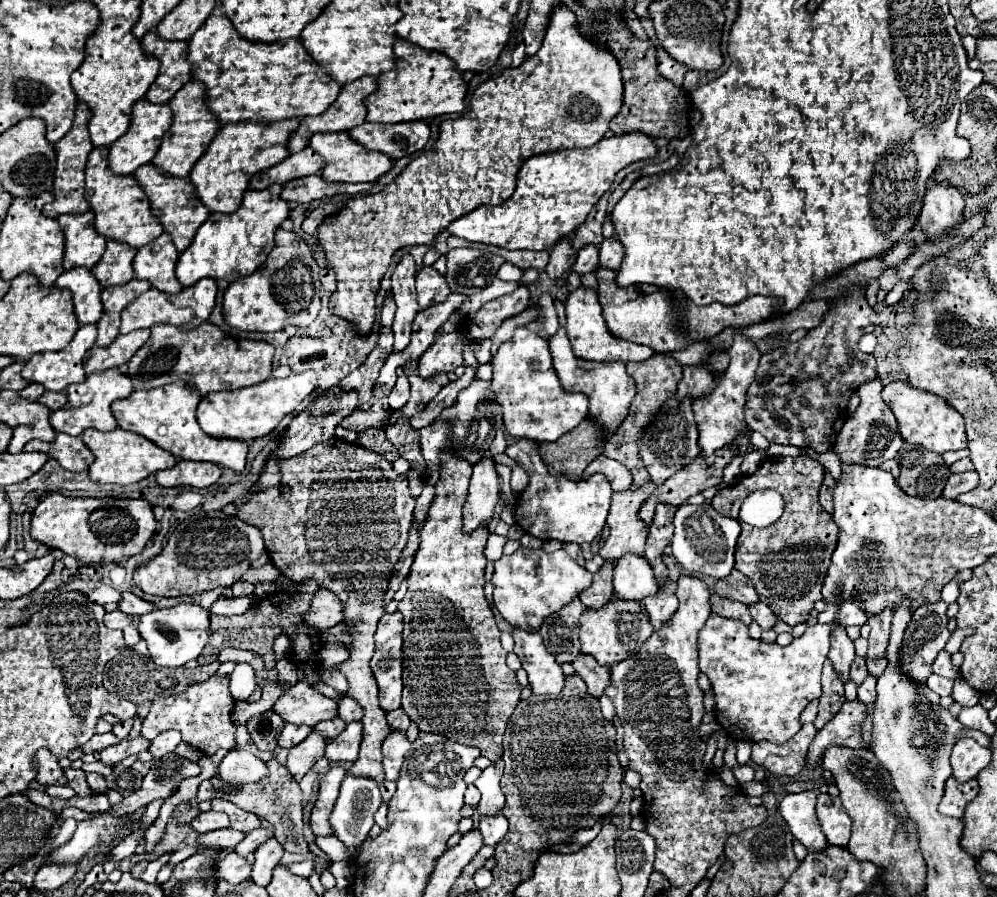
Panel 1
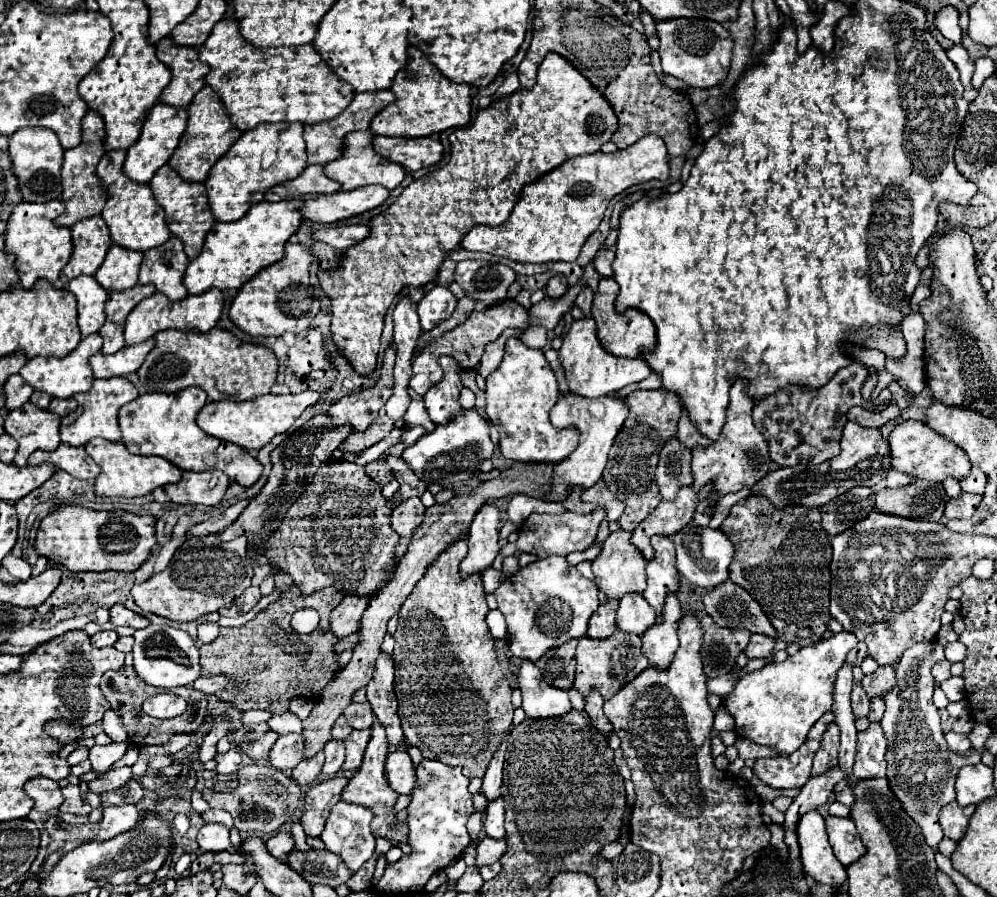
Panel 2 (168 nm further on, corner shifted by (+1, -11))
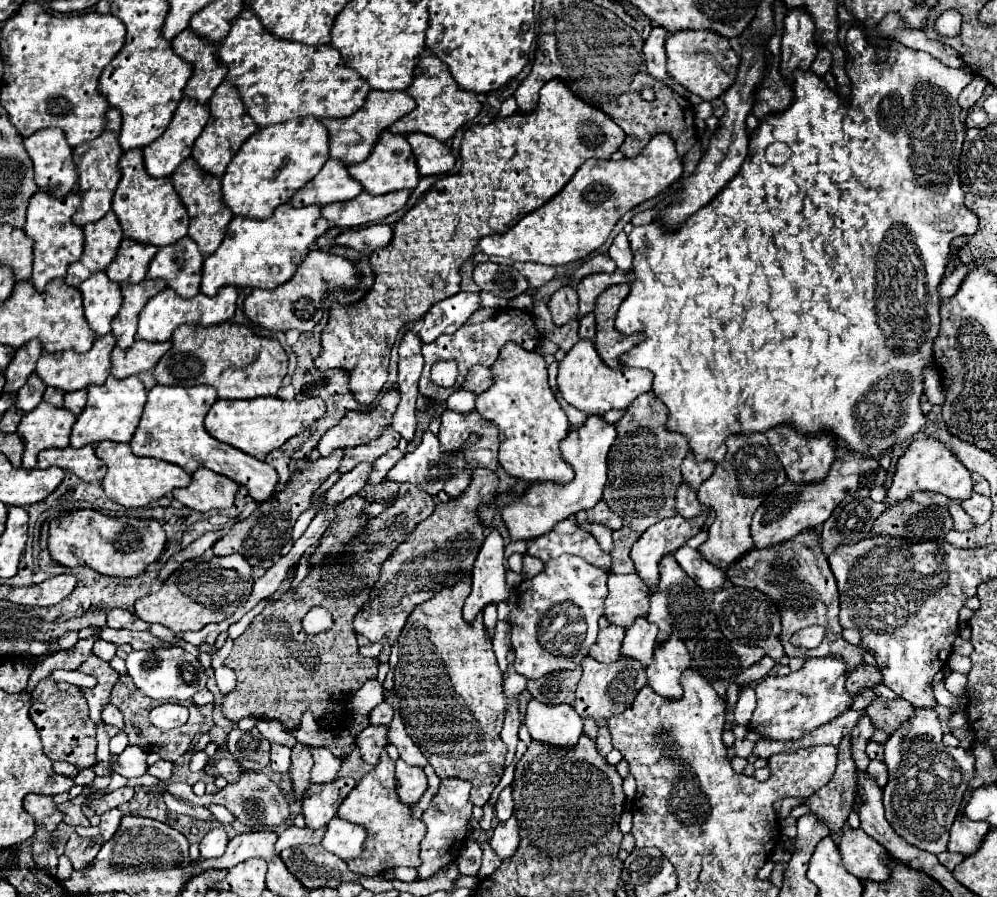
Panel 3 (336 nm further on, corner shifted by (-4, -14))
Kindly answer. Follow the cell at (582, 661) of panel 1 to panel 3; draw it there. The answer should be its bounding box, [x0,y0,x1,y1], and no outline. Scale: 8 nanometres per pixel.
[596,726,612,756]

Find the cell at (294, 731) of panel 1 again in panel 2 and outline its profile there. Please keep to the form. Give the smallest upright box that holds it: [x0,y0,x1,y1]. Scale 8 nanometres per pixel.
[269,735,305,771]

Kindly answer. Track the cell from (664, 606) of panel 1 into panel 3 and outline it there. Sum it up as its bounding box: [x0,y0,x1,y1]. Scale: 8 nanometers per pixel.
[646,636,690,700]

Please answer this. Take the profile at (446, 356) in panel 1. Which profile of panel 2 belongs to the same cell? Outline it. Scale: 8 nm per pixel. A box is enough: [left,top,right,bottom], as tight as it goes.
[425,355,463,423]

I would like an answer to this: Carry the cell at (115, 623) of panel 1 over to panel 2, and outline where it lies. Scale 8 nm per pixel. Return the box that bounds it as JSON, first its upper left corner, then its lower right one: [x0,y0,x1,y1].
[91,631,117,647]

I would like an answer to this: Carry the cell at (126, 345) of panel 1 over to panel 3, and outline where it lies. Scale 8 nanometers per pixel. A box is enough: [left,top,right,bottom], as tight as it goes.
[110,340,172,378]

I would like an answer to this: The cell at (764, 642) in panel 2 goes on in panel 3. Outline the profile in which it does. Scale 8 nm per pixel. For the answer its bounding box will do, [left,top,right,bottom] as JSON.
[736,656,776,688]

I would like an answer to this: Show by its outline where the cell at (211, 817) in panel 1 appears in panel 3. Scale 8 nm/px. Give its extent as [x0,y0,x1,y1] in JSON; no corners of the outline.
[200,826,228,858]

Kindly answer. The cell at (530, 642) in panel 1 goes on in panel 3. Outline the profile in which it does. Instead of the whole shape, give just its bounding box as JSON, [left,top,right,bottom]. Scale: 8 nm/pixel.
[526,698,582,748]

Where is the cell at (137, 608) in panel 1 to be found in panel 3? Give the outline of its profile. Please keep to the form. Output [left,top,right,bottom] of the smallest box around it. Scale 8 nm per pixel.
[108,608,150,630]

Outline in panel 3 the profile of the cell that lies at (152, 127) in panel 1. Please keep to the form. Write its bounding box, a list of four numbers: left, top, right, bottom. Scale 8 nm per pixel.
[144,98,210,178]

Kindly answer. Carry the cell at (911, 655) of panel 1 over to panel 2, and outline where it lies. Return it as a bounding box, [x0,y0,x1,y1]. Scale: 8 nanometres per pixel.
[881,641,981,847]

